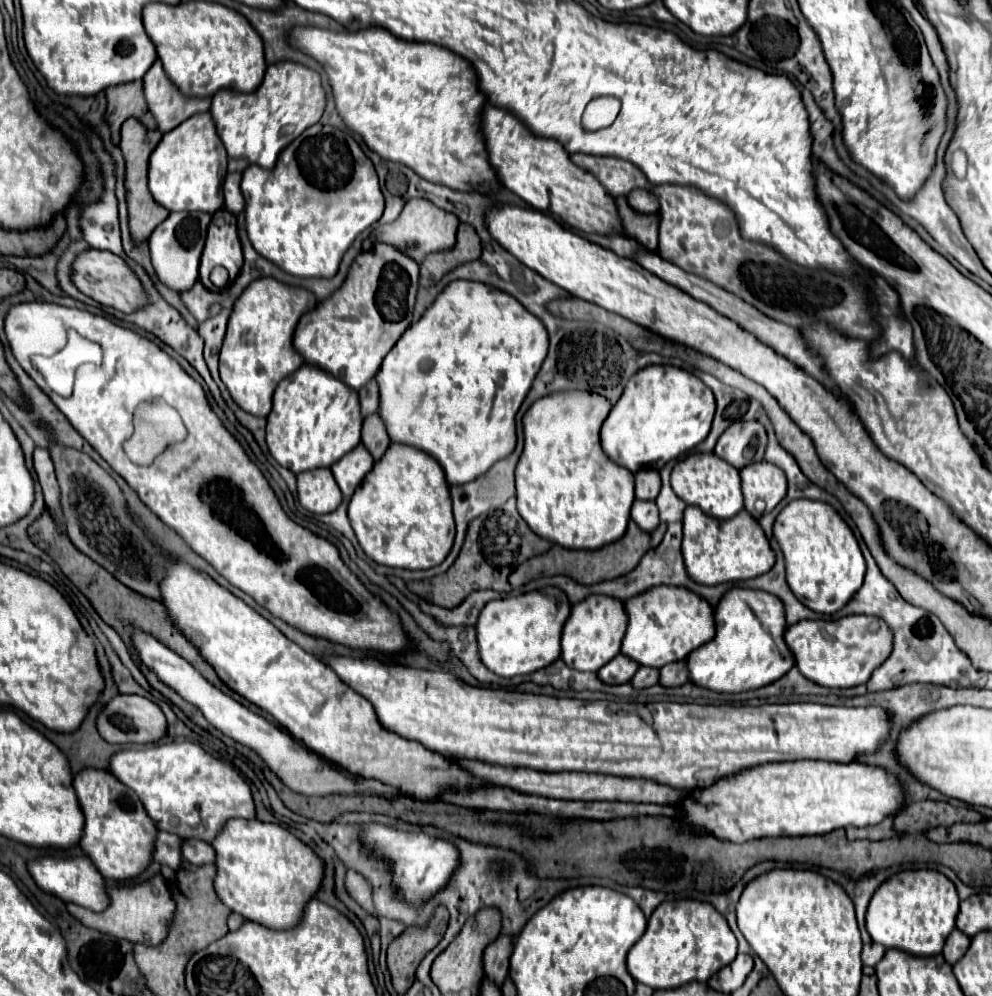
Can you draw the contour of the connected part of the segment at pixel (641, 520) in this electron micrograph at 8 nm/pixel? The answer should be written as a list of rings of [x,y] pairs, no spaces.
[[[635,500],[633,508],[631,508],[631,518],[633,518],[633,522],[637,522],[637,526],[643,532],[649,532],[649,534],[659,526],[659,516],[657,516],[655,502],[639,502],[639,500]]]

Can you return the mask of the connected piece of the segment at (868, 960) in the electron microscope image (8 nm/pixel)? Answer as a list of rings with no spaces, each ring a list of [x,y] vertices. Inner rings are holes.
[[[879,944],[863,946],[863,964],[865,966],[877,966],[883,956],[885,956],[885,948],[879,948]]]

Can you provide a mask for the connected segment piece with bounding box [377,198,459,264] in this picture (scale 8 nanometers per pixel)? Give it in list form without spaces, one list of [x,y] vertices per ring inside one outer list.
[[[411,198],[411,200],[407,200],[407,204],[405,204],[403,212],[399,214],[399,218],[379,230],[377,240],[383,242],[383,244],[395,246],[399,252],[407,254],[417,264],[421,264],[423,258],[431,252],[441,252],[441,250],[453,248],[457,226],[459,226],[459,220],[457,220],[455,214],[449,214],[449,212],[443,212],[443,210],[435,208],[429,200]]]

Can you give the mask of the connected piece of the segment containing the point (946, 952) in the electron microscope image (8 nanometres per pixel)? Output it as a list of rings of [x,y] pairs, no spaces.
[[[957,930],[955,934],[951,934],[951,936],[947,938],[947,944],[945,944],[945,948],[943,948],[943,958],[953,966],[953,964],[967,952],[969,942],[971,942],[971,940]]]

